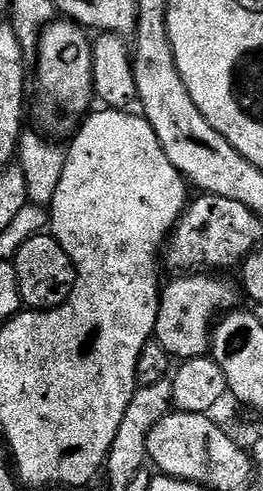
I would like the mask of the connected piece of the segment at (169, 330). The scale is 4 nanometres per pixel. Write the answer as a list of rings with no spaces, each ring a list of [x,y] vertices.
[[[194,272],[189,276],[178,276],[161,287],[158,299],[158,319],[154,338],[174,360],[203,357],[212,346],[212,327],[217,316],[233,311],[239,305],[237,285],[225,282],[225,277],[211,276],[206,272]]]

